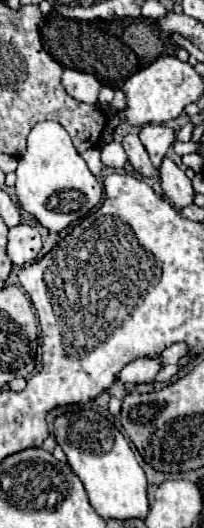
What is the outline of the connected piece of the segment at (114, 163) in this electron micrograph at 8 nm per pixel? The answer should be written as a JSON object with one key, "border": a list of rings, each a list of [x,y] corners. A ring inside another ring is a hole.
{"border":[[[107,143],[101,147],[101,161],[105,167],[113,167],[113,169],[123,169],[123,165],[127,163],[127,153],[123,151],[121,143]]]}

